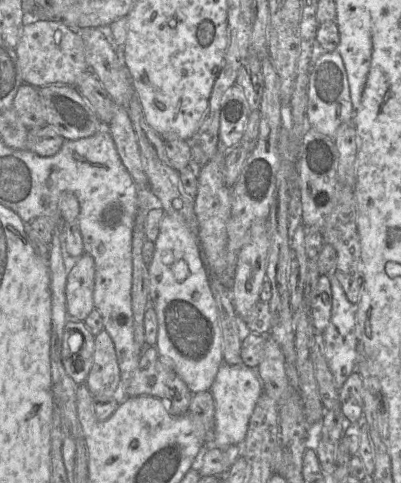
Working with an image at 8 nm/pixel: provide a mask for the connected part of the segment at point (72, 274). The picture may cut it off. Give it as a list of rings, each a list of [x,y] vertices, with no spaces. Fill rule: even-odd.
[[[84,253],[67,275],[65,298],[69,321],[84,322],[95,308],[93,305],[94,276],[94,259]]]

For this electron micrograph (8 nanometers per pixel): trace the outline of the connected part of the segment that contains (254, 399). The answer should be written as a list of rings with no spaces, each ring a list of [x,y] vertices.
[[[223,362],[210,389],[215,403],[215,427],[211,444],[220,449],[231,445],[242,446],[255,406],[263,393],[262,383],[255,369],[244,364],[228,365]]]

